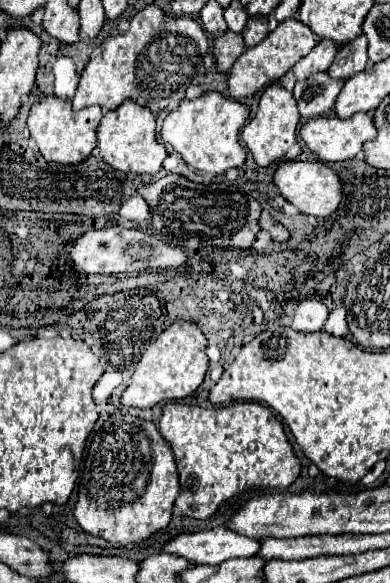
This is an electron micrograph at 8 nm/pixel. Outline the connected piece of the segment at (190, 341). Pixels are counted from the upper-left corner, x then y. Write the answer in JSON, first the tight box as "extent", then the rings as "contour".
{"extent":[122,320,208,408],"contour":[[[176,320],[156,338],[156,342],[146,352],[143,352],[136,372],[132,374],[130,384],[122,394],[122,404],[128,408],[150,408],[162,400],[184,398],[202,384],[206,370],[208,358],[204,334],[194,322]]]}

